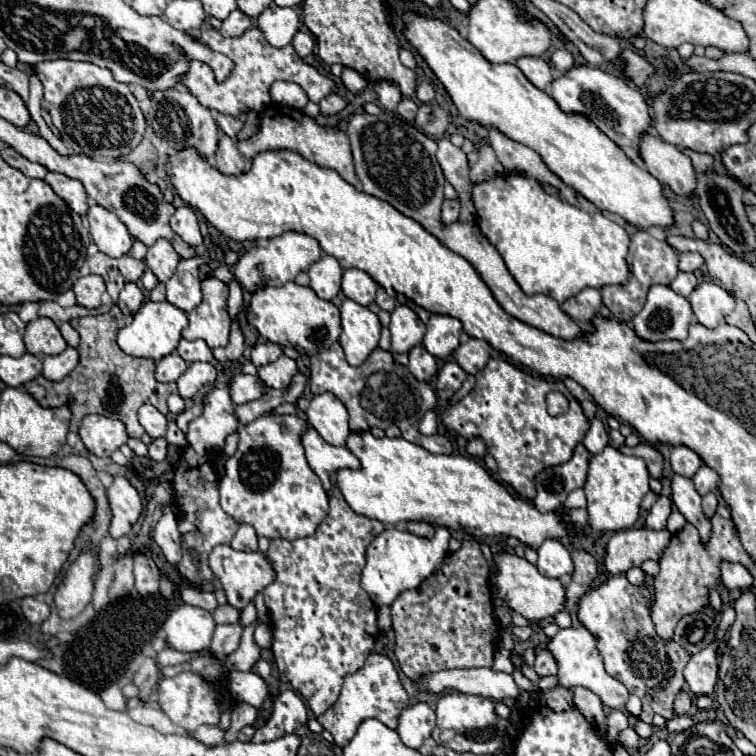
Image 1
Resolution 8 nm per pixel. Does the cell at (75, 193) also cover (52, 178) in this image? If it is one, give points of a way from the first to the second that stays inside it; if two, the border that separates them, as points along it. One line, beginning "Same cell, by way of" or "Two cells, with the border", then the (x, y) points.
Same cell, by way of (65, 186)

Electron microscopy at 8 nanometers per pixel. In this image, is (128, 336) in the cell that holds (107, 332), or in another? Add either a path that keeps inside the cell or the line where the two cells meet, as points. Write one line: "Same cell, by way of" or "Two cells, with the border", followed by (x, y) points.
Two cells, with the border (128, 324), (117, 335), (119, 347), (129, 355), (154, 359), (154, 362), (156, 362)

